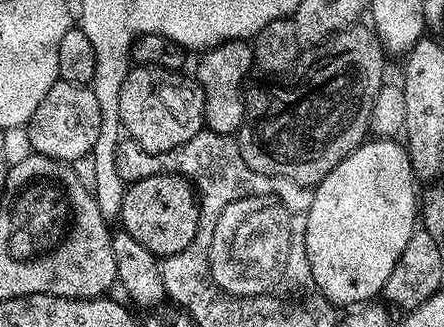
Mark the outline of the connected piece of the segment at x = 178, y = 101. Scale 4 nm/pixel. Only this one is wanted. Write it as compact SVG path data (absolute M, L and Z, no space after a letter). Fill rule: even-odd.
M138 65L132 66L128 70L119 94L119 122L126 138L132 139L134 143L141 145L141 149L145 149L149 153L161 153L185 145L185 141L189 141L189 137L204 130L205 97L203 91L194 78L186 79L185 76L186 74L169 69Z

